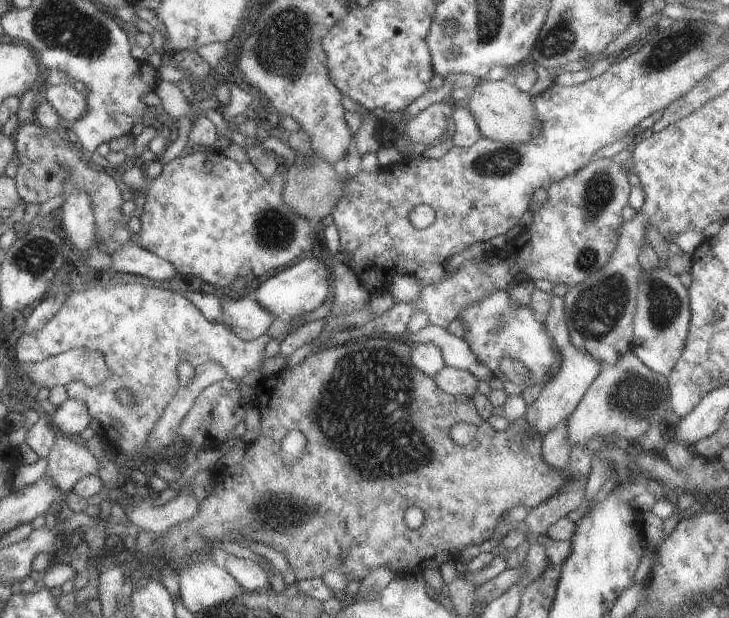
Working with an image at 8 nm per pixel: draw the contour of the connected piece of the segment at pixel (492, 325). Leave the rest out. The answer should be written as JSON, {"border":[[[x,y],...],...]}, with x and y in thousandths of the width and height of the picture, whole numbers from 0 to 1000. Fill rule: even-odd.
{"border":[[[695,463],[690,469],[674,472],[663,482],[657,482],[652,492],[635,498],[624,518],[632,518],[635,528],[635,553],[643,557],[643,566],[652,573],[652,579],[668,592],[676,602],[676,612],[684,612],[690,618],[690,631],[695,641],[709,641],[715,638],[723,625],[734,621],[734,618],[748,618],[748,615],[759,615],[759,608],[767,599],[767,576],[759,573],[761,557],[756,547],[750,547],[750,534],[748,528],[742,528],[739,518],[734,518],[731,502],[723,495],[709,492],[698,472]],[[687,583],[706,583],[709,589],[720,592],[723,599],[723,615],[715,621],[704,621],[698,618],[687,599],[684,599],[684,586]]]}

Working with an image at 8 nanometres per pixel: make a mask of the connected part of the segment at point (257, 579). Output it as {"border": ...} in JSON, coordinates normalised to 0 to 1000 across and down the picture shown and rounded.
{"border":[[[311,896],[309,900],[309,922],[322,935],[322,942],[333,951],[333,958],[355,958],[369,948],[369,929],[364,913],[353,913],[336,903],[325,903]]]}

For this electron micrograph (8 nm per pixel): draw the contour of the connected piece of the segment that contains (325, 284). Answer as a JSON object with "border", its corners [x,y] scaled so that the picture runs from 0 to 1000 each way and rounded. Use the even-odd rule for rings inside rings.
{"border":[[[416,417],[388,437],[383,437],[380,443],[374,443],[372,450],[364,450],[361,460],[344,472],[344,479],[353,485],[353,492],[358,492],[358,498],[369,502],[377,518],[394,521],[405,511],[413,508],[427,508],[432,498],[438,498],[451,479],[454,479],[454,440],[451,430],[446,430],[443,424],[432,421],[432,417]]]}

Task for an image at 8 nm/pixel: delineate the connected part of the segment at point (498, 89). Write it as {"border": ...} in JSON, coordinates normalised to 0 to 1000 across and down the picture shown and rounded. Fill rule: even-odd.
{"border":[[[657,126],[657,133],[641,146],[638,178],[646,181],[652,201],[657,204],[660,223],[671,223],[676,230],[693,233],[717,233],[739,217],[739,194],[734,191],[734,175],[728,172],[728,159],[717,152],[706,136],[695,136],[693,129],[671,129]]]}

